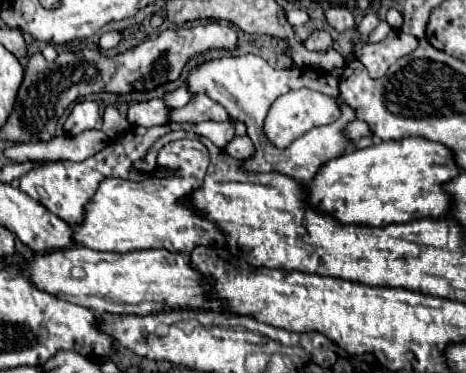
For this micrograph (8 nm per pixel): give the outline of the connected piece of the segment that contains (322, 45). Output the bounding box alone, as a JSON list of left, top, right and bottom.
[305,31,333,51]

